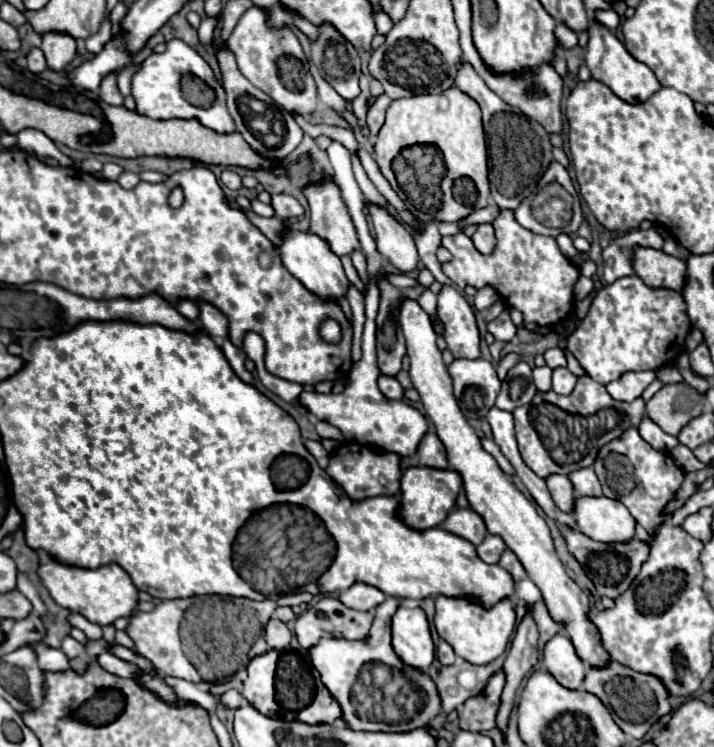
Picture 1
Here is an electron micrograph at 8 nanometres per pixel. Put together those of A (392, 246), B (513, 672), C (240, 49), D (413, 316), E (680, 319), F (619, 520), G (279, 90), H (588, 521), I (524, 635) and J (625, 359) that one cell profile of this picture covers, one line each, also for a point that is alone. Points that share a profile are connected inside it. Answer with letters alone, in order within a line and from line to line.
A
B I
C G
D
E J
F H

